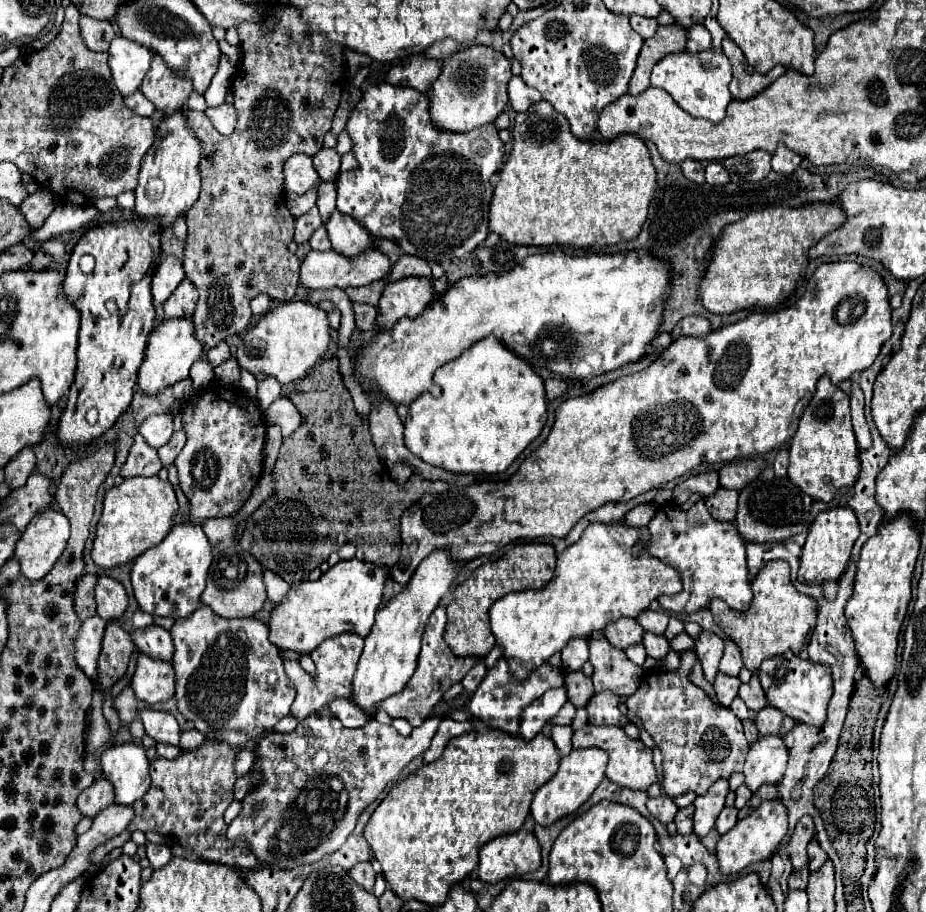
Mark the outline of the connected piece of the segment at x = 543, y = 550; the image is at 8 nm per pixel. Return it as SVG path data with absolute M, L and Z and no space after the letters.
M549 543L515 545L501 559L483 563L463 583L459 583L451 593L451 601L447 603L445 641L451 645L453 653L461 657L473 655L483 659L495 645L495 637L489 627L489 607L511 591L543 587L555 573L555 557L557 553Z

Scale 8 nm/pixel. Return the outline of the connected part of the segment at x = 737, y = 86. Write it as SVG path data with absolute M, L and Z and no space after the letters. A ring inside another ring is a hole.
M729 37L723 39L723 53L727 55L727 59L733 65L733 81L729 85L729 91L731 91L733 99L739 99L739 101L747 101L747 99L755 97L757 93L761 93L763 89L767 89L775 79L779 79L785 73L783 65L775 65L765 75L757 73L747 63L743 51Z

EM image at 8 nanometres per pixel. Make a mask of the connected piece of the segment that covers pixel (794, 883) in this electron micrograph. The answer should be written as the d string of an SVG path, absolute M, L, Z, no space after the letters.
M803 867L803 869L797 869L791 877L789 877L789 887L791 889L805 889L809 883L809 869Z

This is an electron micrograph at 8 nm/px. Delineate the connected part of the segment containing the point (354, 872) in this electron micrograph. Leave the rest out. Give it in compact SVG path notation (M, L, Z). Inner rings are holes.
M359 863L351 869L351 877L355 883L359 883L363 889L367 891L373 891L373 885L375 885L375 871L371 867L371 863Z

